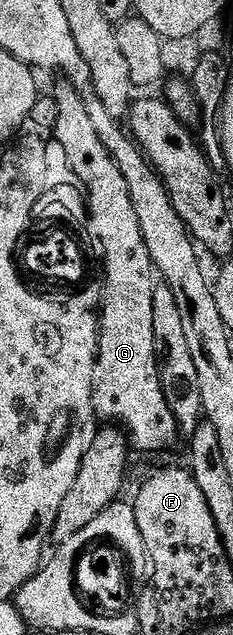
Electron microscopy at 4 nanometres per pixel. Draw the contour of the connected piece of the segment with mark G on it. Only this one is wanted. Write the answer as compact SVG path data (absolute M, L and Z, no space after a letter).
M59 81L59 84L55 87L55 91L53 91L53 98L57 101L57 125L53 132L53 138L59 142L59 147L63 150L63 155L67 158L67 163L71 166L72 173L76 175L74 178L77 180L78 186L85 192L85 206L91 238L101 248L101 302L97 312L99 316L99 356L95 358L95 372L93 373L93 378L95 379L95 413L100 420L108 419L111 422L108 424L118 425L122 428L129 440L130 446L134 450L136 447L139 451L163 451L166 447L174 445L175 438L180 438L181 432L179 422L175 419L173 409L163 392L163 377L155 350L155 338L153 337L153 293L157 286L157 272L149 257L149 249L143 240L141 225L137 221L137 213L133 210L133 201L129 197L129 185L125 185L125 177L121 177L121 169L105 149L101 137L97 137L97 129L93 129L93 121L89 121L89 113L83 108L83 99L79 95L79 91L75 87L72 87L70 83Z

